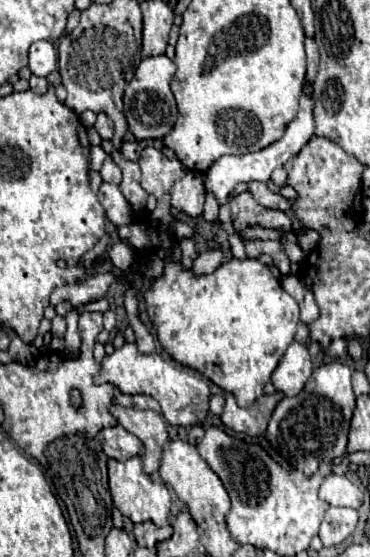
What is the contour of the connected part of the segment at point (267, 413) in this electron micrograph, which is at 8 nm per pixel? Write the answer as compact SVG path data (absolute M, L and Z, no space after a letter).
M278 392L276 395L266 395L266 399L257 399L250 407L242 409L236 405L234 395L226 395L226 405L224 405L224 413L222 413L222 423L228 429L234 429L238 433L246 433L246 435L262 435L266 431L266 425L270 421L270 417L281 400Z

